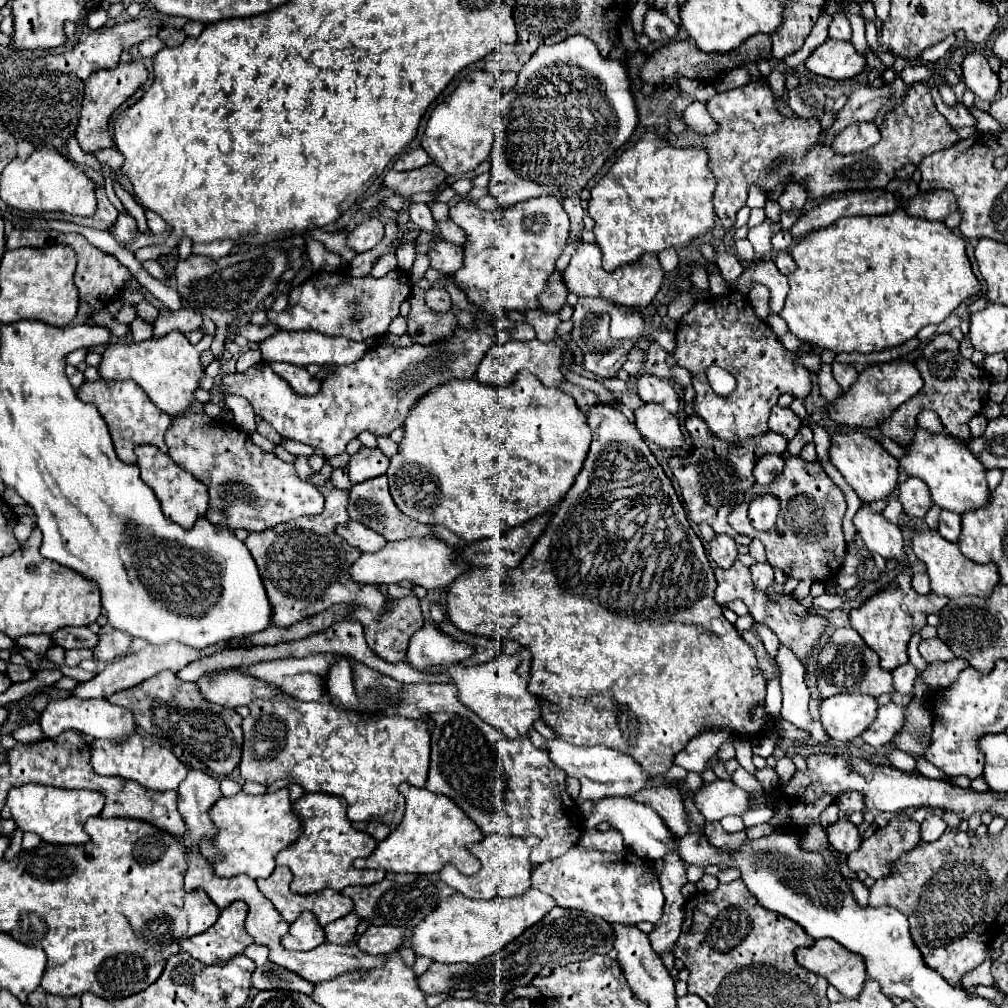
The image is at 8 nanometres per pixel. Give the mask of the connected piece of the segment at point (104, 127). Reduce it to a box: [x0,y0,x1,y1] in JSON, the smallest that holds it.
[76,62,148,152]

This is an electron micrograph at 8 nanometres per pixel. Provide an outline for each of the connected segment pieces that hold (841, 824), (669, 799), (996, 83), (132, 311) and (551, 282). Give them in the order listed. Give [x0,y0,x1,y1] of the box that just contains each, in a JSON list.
[[828,818,862,854],[632,786,688,838],[962,52,1000,102],[115,305,136,325],[538,270,568,314]]

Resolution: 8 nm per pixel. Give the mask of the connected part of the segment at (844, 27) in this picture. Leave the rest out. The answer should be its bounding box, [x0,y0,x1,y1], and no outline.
[828,12,852,40]

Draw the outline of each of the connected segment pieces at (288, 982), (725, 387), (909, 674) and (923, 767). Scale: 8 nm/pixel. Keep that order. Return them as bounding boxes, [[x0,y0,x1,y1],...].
[[252,962,314,996],[706,368,736,396],[892,662,918,696],[916,757,944,779]]

